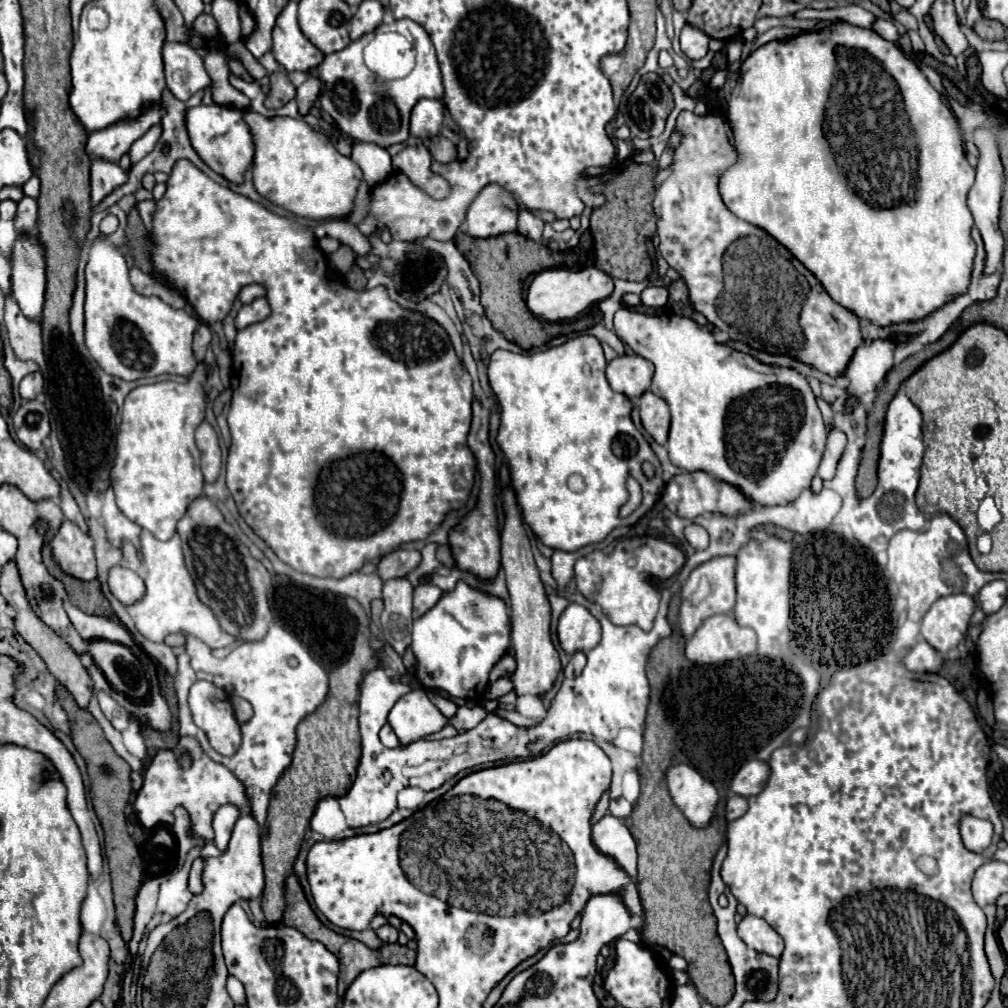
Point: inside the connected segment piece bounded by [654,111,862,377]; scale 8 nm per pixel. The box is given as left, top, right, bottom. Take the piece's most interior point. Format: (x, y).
(729, 265)

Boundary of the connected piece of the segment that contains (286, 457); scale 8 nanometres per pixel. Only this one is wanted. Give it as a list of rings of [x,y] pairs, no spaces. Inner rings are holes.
[[[178,161],[176,167],[174,167],[174,171],[170,173],[166,185],[168,185],[168,189],[166,189],[164,197],[156,203],[156,211],[154,211],[154,215],[152,215],[152,233],[150,233],[150,237],[152,237],[152,249],[150,249],[150,259],[152,259],[154,271],[156,271],[158,275],[162,275],[170,285],[174,285],[176,291],[182,293],[182,283],[184,283],[186,299],[190,301],[192,307],[196,307],[196,315],[198,315],[204,323],[208,323],[208,325],[218,323],[218,321],[224,321],[224,317],[230,313],[232,303],[236,301],[236,297],[238,297],[238,293],[240,293],[240,289],[242,289],[244,285],[250,285],[250,283],[264,283],[266,289],[268,289],[266,297],[268,297],[268,303],[270,303],[270,307],[272,307],[272,315],[270,315],[268,319],[264,319],[264,323],[256,323],[256,325],[250,325],[250,327],[242,329],[240,335],[236,335],[236,341],[234,341],[234,347],[232,347],[232,391],[234,391],[234,395],[232,395],[232,405],[230,405],[230,411],[228,411],[228,425],[230,425],[232,445],[230,445],[230,449],[228,449],[226,485],[228,485],[228,489],[230,489],[230,493],[232,493],[232,497],[234,497],[234,501],[236,501],[236,505],[238,505],[238,509],[240,509],[244,521],[252,527],[252,531],[254,531],[260,539],[264,539],[264,541],[272,547],[272,551],[274,551],[284,563],[288,563],[288,565],[294,567],[296,571],[302,571],[302,573],[308,573],[308,575],[316,575],[316,577],[344,577],[344,575],[348,575],[348,573],[358,571],[366,561],[380,559],[382,555],[386,555],[386,553],[398,549],[400,545],[414,543],[414,541],[424,541],[430,533],[434,533],[434,531],[442,525],[442,521],[446,519],[446,515],[448,515],[450,511],[458,511],[458,509],[462,509],[462,507],[466,505],[466,501],[468,501],[468,497],[470,497],[470,491],[472,491],[472,487],[474,487],[474,477],[476,477],[476,457],[472,455],[472,451],[468,449],[468,443],[466,443],[468,431],[470,431],[470,421],[472,421],[472,399],[474,399],[474,395],[472,395],[472,379],[470,379],[470,373],[466,371],[466,367],[462,365],[462,361],[458,359],[458,355],[454,353],[454,347],[452,347],[452,343],[450,343],[450,339],[448,339],[448,333],[446,333],[436,321],[430,321],[430,319],[426,319],[424,315],[414,313],[414,311],[410,313],[410,311],[402,309],[398,303],[390,301],[390,297],[388,297],[388,293],[386,293],[384,287],[374,287],[374,289],[364,289],[364,291],[352,291],[352,289],[348,289],[342,281],[330,279],[330,273],[332,273],[332,271],[330,271],[330,267],[328,267],[328,257],[326,257],[324,253],[320,253],[320,247],[316,245],[316,239],[314,239],[314,235],[310,233],[308,227],[300,225],[298,221],[280,217],[280,215],[268,211],[264,205],[260,205],[260,203],[256,203],[256,201],[252,201],[252,199],[246,199],[246,197],[242,197],[242,195],[236,195],[236,193],[232,193],[230,189],[224,189],[222,185],[218,185],[218,183],[214,183],[210,177],[206,177],[200,169],[196,169],[190,161]],[[288,347],[294,347],[294,349],[292,349],[292,353],[290,353],[288,357],[284,357],[284,353],[280,353],[280,351],[286,351]]]

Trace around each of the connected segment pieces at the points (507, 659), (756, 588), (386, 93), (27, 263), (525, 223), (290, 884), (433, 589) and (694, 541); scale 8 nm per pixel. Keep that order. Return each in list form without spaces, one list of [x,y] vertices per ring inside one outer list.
[[[506,653],[500,663],[492,669],[490,673],[490,681],[496,681],[500,677],[512,677],[512,673],[516,671],[516,661],[514,661],[514,655],[512,653]]]
[[[770,537],[766,541],[748,541],[740,553],[736,553],[736,607],[734,617],[740,625],[752,627],[758,635],[758,651],[766,657],[786,655],[790,641],[790,557],[792,545]]]
[[[398,19],[390,23],[388,29],[404,35],[406,41],[412,43],[416,49],[416,67],[404,79],[382,81],[364,65],[362,49],[366,45],[366,37],[352,41],[342,51],[328,55],[324,59],[324,65],[318,65],[310,71],[312,75],[320,75],[324,85],[320,95],[322,111],[328,113],[338,123],[338,127],[354,141],[374,143],[380,147],[388,147],[392,143],[402,143],[408,139],[410,111],[422,97],[442,99],[444,95],[440,65],[426,29],[412,19]]]
[[[20,233],[16,237],[12,255],[12,295],[20,311],[30,319],[40,320],[44,307],[46,261],[44,247],[38,237]]]
[[[528,209],[520,211],[520,221],[518,221],[518,233],[520,235],[524,235],[528,239],[534,239],[534,241],[540,241],[542,239],[542,229],[544,229],[544,221],[540,217],[536,217]]]
[[[290,875],[286,879],[286,913],[284,913],[284,925],[298,929],[302,935],[306,935],[312,941],[320,941],[326,949],[330,947],[342,947],[348,939],[344,935],[334,933],[332,929],[324,927],[316,913],[312,911],[304,889],[296,875]]]
[[[422,583],[414,589],[414,619],[420,619],[426,611],[430,611],[436,601],[442,597],[442,591],[432,583]]]
[[[692,523],[692,525],[688,525],[688,527],[684,529],[684,535],[686,535],[688,543],[690,543],[694,549],[706,549],[706,547],[708,547],[708,533],[706,533],[704,527]]]

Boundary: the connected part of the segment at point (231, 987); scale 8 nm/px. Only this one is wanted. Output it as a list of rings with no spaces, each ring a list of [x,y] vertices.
[[[228,975],[228,981],[226,981],[226,989],[228,989],[228,993],[230,993],[230,997],[236,1001],[236,1003],[246,1003],[246,995],[244,995],[244,985],[236,979],[236,977],[232,977],[232,975]]]

